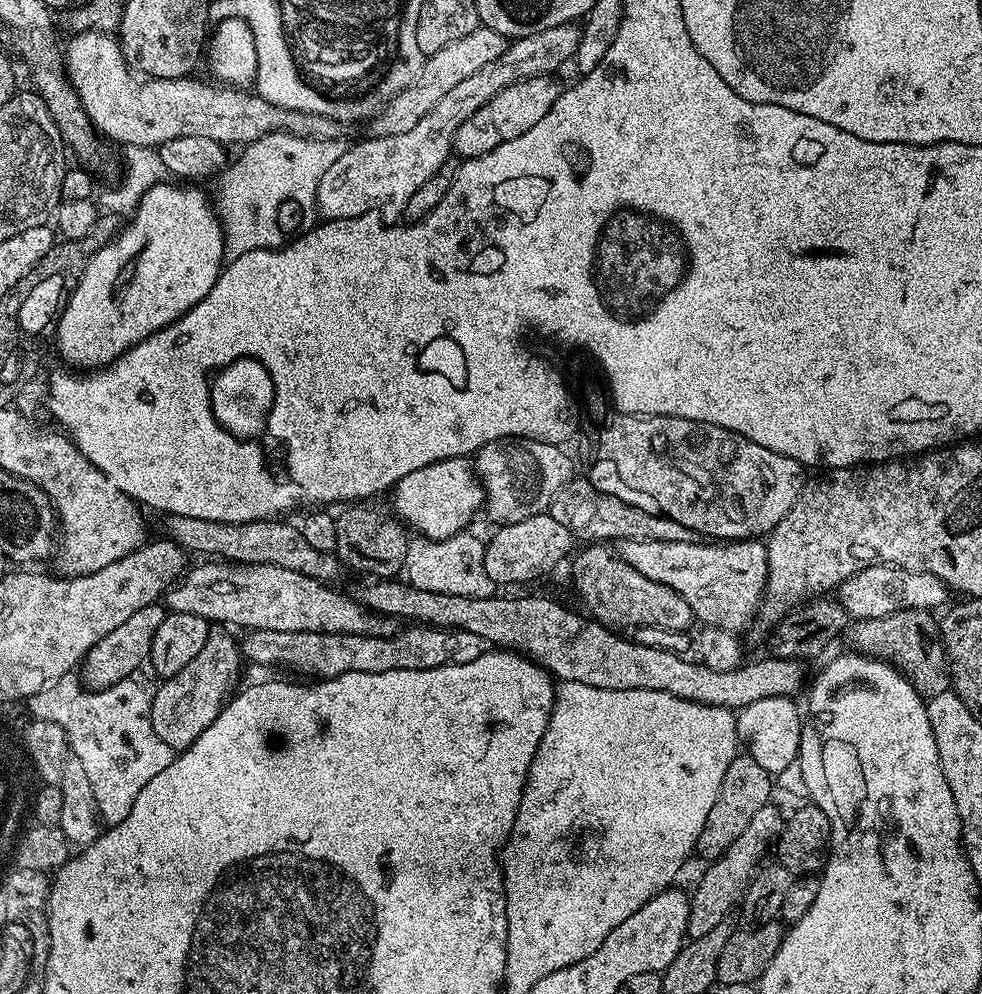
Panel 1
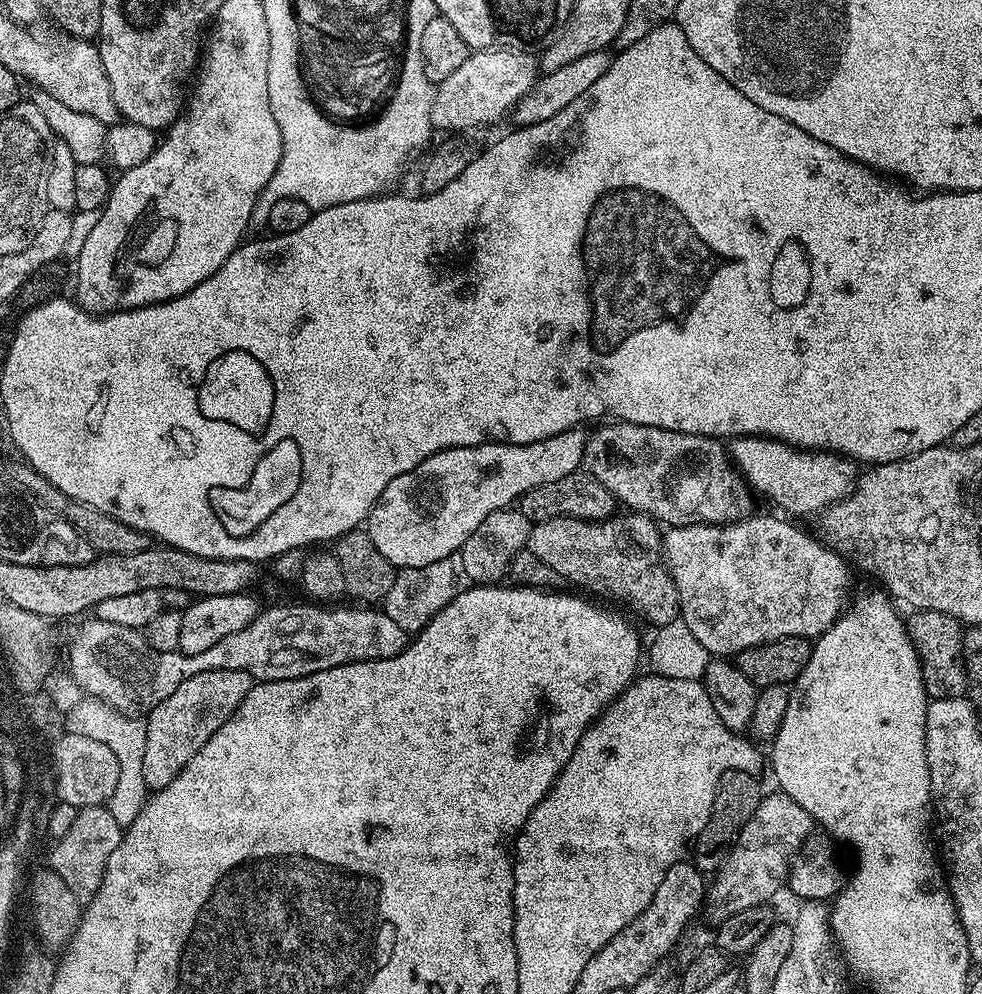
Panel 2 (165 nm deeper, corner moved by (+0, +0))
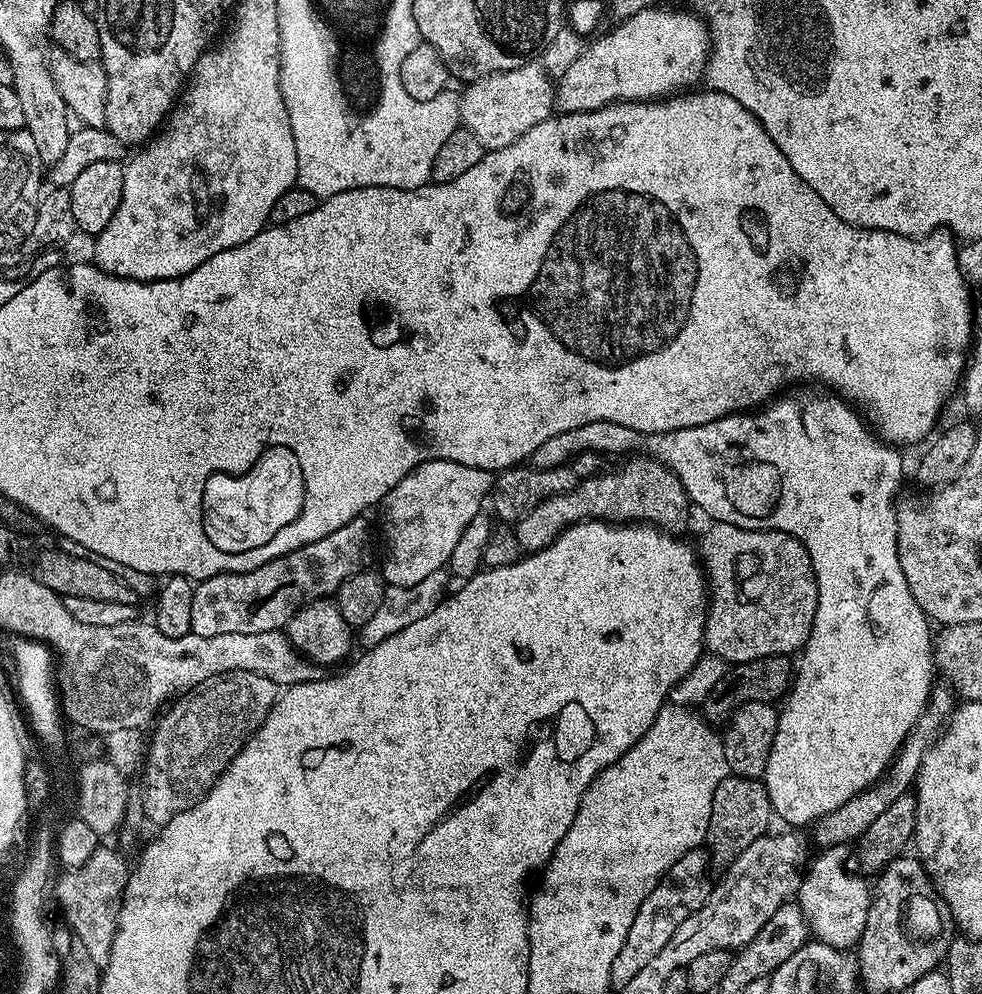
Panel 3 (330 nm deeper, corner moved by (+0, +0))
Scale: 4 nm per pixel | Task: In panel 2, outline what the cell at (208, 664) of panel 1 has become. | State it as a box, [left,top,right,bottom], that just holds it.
[142,670,253,789]

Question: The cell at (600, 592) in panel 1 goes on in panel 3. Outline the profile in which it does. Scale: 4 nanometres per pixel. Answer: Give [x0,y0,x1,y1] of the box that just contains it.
[514,454,690,554]

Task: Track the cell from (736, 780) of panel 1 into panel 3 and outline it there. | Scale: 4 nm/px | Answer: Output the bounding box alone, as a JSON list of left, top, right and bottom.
[706,774,774,870]

